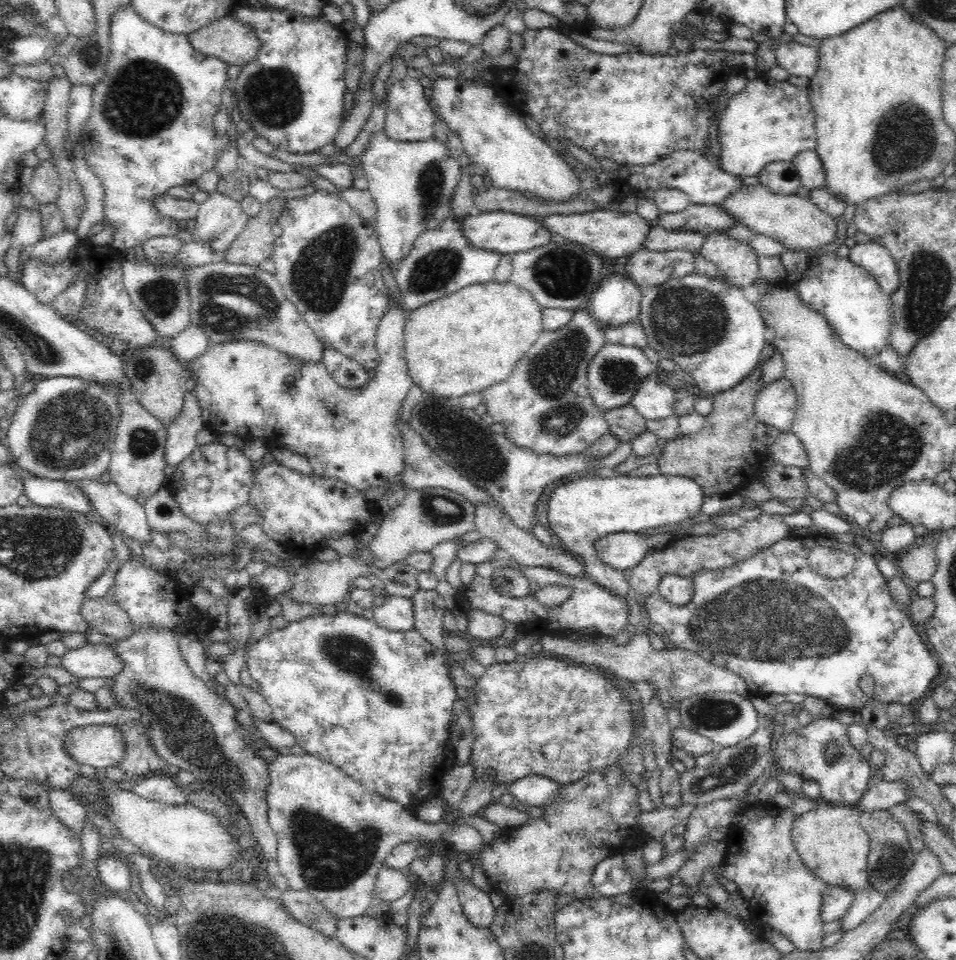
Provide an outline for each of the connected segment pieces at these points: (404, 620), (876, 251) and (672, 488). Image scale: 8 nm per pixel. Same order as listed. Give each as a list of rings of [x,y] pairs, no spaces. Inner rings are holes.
[[[385,594],[384,603],[372,609],[374,622],[382,628],[398,632],[415,628],[414,605],[411,598]]]
[[[870,241],[866,244],[857,243],[851,248],[848,259],[868,271],[876,279],[883,292],[891,295],[898,288],[896,261],[884,246]]]
[[[662,473],[652,476],[631,477],[618,475],[602,478],[587,475],[578,480],[561,480],[554,491],[545,497],[543,507],[547,513],[550,528],[560,540],[560,546],[567,549],[584,564],[584,569],[602,588],[626,598],[630,592],[629,582],[621,571],[609,567],[600,560],[594,541],[610,533],[652,530],[666,524],[676,524],[700,512],[704,502],[702,487],[690,478]]]

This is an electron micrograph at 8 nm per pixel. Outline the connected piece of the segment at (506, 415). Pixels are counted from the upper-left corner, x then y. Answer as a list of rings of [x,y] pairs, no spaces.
[[[576,309],[568,325],[559,330],[543,330],[539,334],[538,340],[514,366],[510,378],[479,392],[487,413],[494,417],[494,423],[504,426],[504,435],[511,443],[533,450],[535,454],[569,456],[583,453],[590,444],[609,432],[603,411],[597,408],[590,396],[587,377],[590,360],[606,344],[606,329],[588,315],[588,310]]]

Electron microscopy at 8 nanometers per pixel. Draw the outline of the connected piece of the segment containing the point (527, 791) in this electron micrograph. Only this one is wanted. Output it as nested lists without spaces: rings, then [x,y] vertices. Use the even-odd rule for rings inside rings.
[[[531,774],[517,781],[509,782],[504,790],[524,806],[544,806],[548,802],[554,802],[558,790],[562,788],[560,782],[554,782],[547,776]]]

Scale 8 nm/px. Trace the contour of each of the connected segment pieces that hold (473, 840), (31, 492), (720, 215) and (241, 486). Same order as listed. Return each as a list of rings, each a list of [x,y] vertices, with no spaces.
[[[291,753],[288,755],[278,754],[274,760],[269,762],[268,771],[270,771],[270,784],[269,790],[267,791],[268,823],[270,823],[270,827],[272,827],[272,830],[276,833],[277,857],[275,860],[277,861],[278,868],[281,874],[287,878],[287,882],[289,883],[288,888],[292,890],[308,891],[326,910],[329,910],[334,916],[340,919],[363,915],[368,906],[374,902],[374,899],[377,898],[377,894],[375,893],[376,877],[378,876],[381,866],[385,864],[387,854],[390,854],[390,851],[395,846],[401,845],[403,842],[436,843],[436,840],[440,840],[441,838],[445,842],[453,844],[458,852],[472,853],[473,850],[480,849],[485,845],[480,832],[476,828],[468,825],[467,820],[466,822],[454,824],[450,821],[447,822],[444,818],[435,823],[424,822],[414,815],[413,809],[401,806],[398,802],[383,798],[375,793],[370,793],[367,789],[364,789],[359,782],[350,778],[341,768],[338,768],[338,766],[331,762],[318,758],[316,755],[308,753],[302,755],[294,755]]]
[[[25,475],[23,494],[36,506],[58,507],[96,518],[92,503],[88,503],[90,499],[86,499],[86,493],[78,489],[76,481],[56,478],[48,480],[34,475]]]
[[[696,204],[688,206],[682,212],[664,213],[654,223],[675,232],[696,232],[698,234],[722,233],[739,225],[725,210],[716,204]]]
[[[215,440],[210,444],[197,445],[167,478],[166,485],[180,511],[204,526],[217,518],[223,519],[248,503],[249,492],[255,481],[253,467],[253,462],[243,454],[240,446],[228,447]]]

